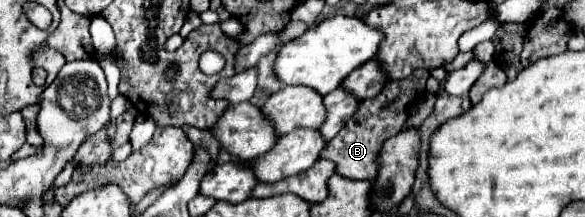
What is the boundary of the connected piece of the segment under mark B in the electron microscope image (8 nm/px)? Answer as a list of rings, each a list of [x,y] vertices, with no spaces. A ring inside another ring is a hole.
[[[418,69],[414,71],[414,75],[406,79],[388,81],[386,87],[376,97],[364,99],[360,103],[356,115],[322,151],[324,159],[332,159],[336,163],[338,175],[344,175],[348,179],[374,179],[374,171],[378,171],[378,151],[382,149],[382,143],[404,129],[408,109],[418,99],[416,87],[424,87],[428,77],[430,73],[426,69]]]

